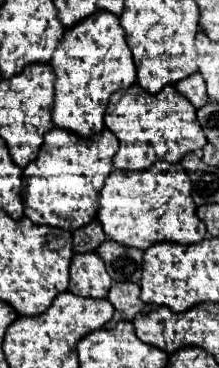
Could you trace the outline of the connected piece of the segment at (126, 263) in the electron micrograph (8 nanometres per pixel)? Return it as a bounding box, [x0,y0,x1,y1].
[97,240,141,282]

